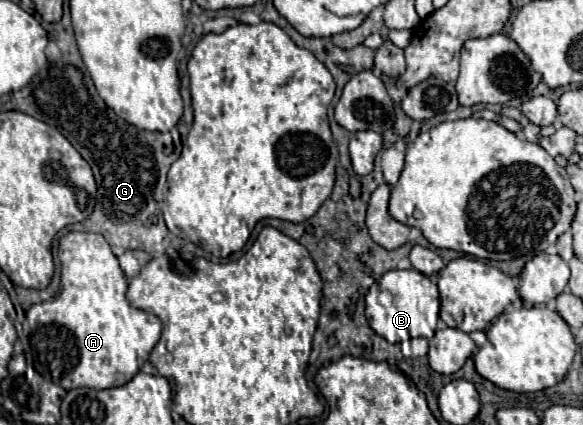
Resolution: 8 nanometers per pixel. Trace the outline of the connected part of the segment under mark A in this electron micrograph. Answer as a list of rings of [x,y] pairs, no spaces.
[[[68,232],[66,236],[60,238],[58,258],[62,262],[60,292],[52,300],[34,304],[26,312],[24,336],[20,338],[20,342],[24,346],[24,356],[28,364],[36,372],[40,372],[46,380],[60,384],[64,390],[80,386],[102,390],[126,384],[142,368],[152,348],[160,340],[162,332],[160,318],[140,308],[132,308],[132,304],[126,300],[128,278],[124,276],[120,260],[116,260],[104,236],[94,232]]]

